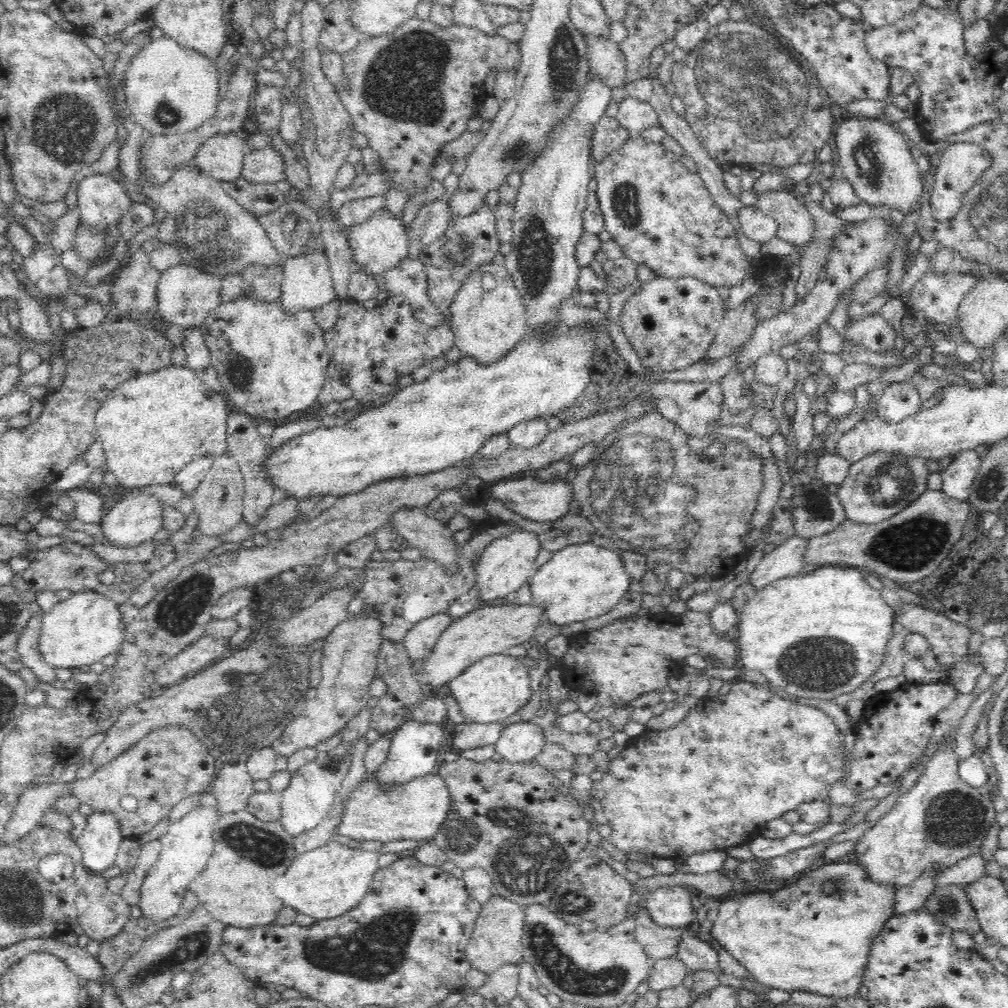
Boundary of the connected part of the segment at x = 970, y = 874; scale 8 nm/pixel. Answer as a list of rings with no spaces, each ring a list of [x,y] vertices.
[[[980,852],[972,854],[970,858],[962,858],[958,864],[940,871],[932,878],[935,886],[950,883],[963,884],[964,886],[977,881],[985,872],[985,863]]]

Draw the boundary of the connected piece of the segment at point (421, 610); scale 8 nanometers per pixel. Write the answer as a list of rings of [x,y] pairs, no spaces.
[[[486,518],[484,522],[482,520],[480,528],[482,532],[478,536],[464,543],[462,572],[456,579],[450,578],[446,575],[442,566],[424,556],[414,562],[403,559],[396,560],[396,562],[386,559],[383,562],[370,560],[367,563],[368,566],[365,566],[363,570],[366,584],[363,584],[363,588],[359,590],[360,596],[364,594],[364,598],[360,598],[356,593],[356,598],[351,606],[382,606],[384,604],[382,594],[384,594],[384,588],[386,588],[384,582],[392,576],[392,640],[402,641],[414,625],[430,616],[447,612],[449,607],[457,600],[457,597],[468,592],[476,584],[472,561],[478,560],[482,550],[496,537],[510,532],[511,527],[503,526],[502,522],[495,523]]]

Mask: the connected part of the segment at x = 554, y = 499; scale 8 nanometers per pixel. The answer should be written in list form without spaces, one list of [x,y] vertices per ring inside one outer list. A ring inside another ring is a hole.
[[[528,477],[519,480],[500,480],[491,484],[491,495],[500,499],[506,507],[517,515],[538,522],[554,522],[564,515],[568,515],[570,504],[574,498],[574,483],[565,478],[542,481],[538,478]]]

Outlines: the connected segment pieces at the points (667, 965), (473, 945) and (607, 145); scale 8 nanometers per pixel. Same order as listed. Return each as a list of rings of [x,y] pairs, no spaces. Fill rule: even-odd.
[[[670,956],[654,962],[650,971],[649,988],[664,990],[682,985],[682,980],[691,970],[676,956]]]
[[[493,894],[492,898],[483,904],[481,913],[475,920],[474,932],[466,946],[465,956],[474,970],[489,974],[496,972],[503,964],[518,964],[523,959],[521,938],[525,924],[524,906]]]
[[[603,115],[593,125],[590,152],[596,161],[602,160],[604,156],[624,145],[632,135],[616,118]]]

